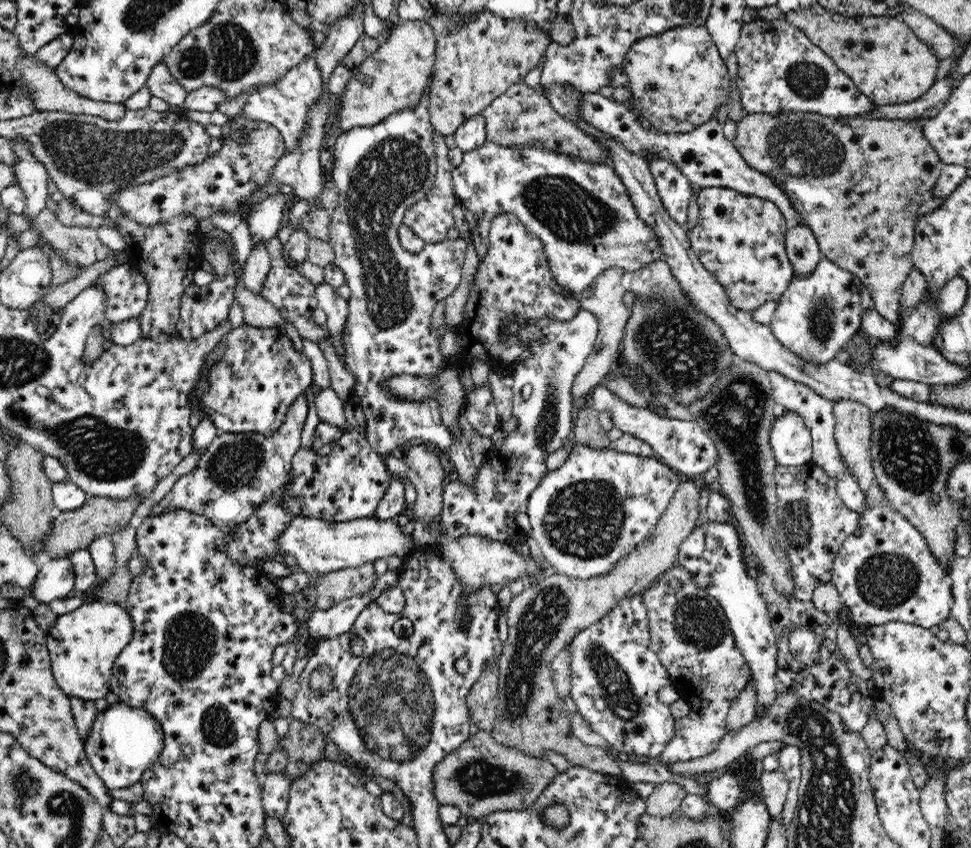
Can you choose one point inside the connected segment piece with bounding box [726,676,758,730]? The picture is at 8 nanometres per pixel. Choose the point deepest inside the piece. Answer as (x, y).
(744, 707)

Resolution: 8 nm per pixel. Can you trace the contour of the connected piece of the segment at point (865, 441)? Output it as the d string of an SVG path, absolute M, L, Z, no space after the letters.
M836 399L832 405L835 418L834 438L843 459L848 461L848 468L866 493L875 480L871 467L871 410L868 406L850 399Z

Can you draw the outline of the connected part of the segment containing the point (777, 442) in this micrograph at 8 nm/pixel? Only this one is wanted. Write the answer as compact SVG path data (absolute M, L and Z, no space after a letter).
M794 411L779 415L770 432L770 444L777 464L800 466L813 456L813 438L801 417Z

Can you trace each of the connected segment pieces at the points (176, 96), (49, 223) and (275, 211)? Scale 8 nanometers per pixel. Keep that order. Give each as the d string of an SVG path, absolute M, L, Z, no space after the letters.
M161 62L151 73L146 86L152 91L153 96L163 98L171 106L179 108L179 112L188 113L190 111L186 107L188 89L178 83L164 62Z
M44 208L41 211L39 220L35 222L35 226L41 231L45 242L48 242L53 251L59 254L61 260L69 264L71 268L86 268L112 253L111 248L100 240L96 227L64 225L48 208Z
M276 193L256 204L250 210L247 220L254 243L258 241L268 242L268 240L277 236L276 233L285 220L282 216L282 208L286 198L283 194Z

